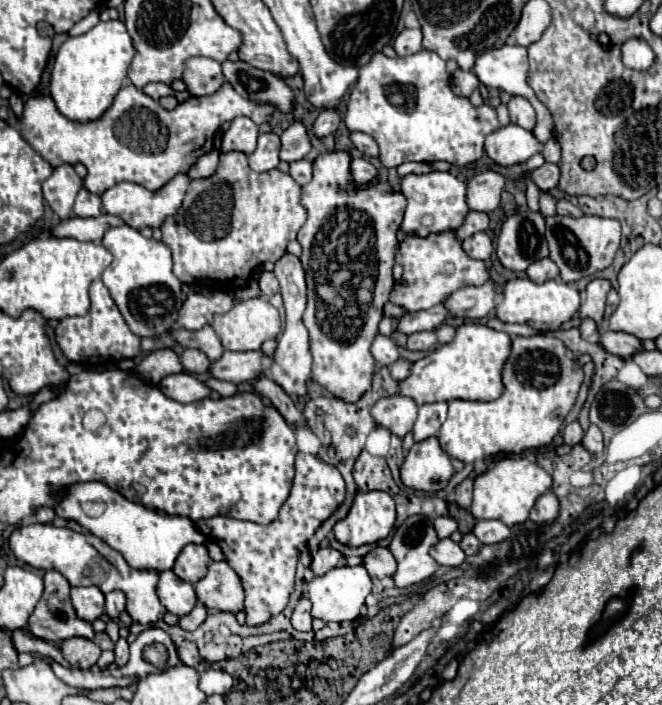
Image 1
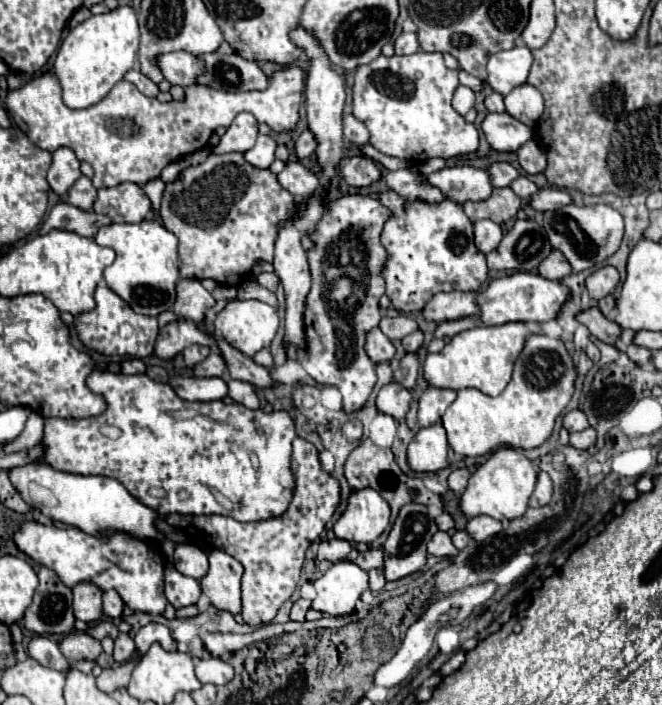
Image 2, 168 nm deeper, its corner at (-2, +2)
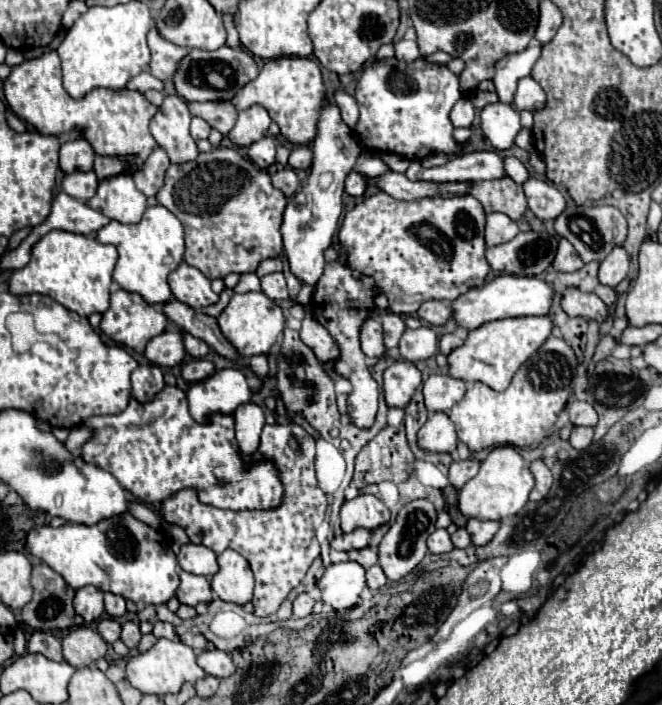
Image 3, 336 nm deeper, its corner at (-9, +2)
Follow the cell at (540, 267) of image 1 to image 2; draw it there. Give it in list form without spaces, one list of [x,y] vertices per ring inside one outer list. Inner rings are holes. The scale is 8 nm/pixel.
[[[552,250],[550,256],[540,262],[538,272],[540,272],[542,278],[548,278],[548,280],[562,280],[564,276],[570,274],[570,264],[566,262],[566,258],[564,258],[558,250]]]

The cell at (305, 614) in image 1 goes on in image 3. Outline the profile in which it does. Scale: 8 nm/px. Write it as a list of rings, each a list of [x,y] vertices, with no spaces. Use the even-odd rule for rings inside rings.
[[[299,594],[295,600],[293,600],[293,614],[297,618],[305,618],[311,614],[311,608],[313,608],[315,600],[309,596],[309,594]]]

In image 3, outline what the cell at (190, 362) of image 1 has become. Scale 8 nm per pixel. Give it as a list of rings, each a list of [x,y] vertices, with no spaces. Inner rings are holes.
[[[183,334],[183,346],[193,358],[203,358],[209,354],[209,346],[201,338],[195,338],[191,334]]]

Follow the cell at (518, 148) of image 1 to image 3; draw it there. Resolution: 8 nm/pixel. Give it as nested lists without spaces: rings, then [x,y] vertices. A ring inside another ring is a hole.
[[[503,102],[487,104],[481,110],[481,130],[497,150],[507,150],[521,130],[519,114]]]

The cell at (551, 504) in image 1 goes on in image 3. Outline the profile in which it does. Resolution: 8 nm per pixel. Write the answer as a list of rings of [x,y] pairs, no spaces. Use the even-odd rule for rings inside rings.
[[[533,460],[533,462],[529,464],[529,470],[531,470],[533,478],[535,478],[535,486],[533,486],[531,494],[529,494],[529,500],[539,502],[541,498],[547,496],[551,484],[553,484],[553,474],[551,474],[551,470],[545,466],[543,460]]]

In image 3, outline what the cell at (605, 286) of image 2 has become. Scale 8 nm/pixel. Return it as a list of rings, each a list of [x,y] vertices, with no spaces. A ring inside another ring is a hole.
[[[615,246],[613,252],[599,266],[599,282],[607,286],[617,286],[629,272],[631,258],[623,246]]]

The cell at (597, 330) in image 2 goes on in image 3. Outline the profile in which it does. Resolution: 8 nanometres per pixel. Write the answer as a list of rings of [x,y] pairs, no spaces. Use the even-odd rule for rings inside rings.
[[[567,288],[561,298],[561,306],[569,316],[581,316],[587,320],[603,322],[607,318],[607,306],[593,292],[581,292],[579,288]]]

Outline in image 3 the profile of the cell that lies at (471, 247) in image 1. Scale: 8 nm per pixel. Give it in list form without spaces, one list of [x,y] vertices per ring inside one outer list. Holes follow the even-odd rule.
[[[487,214],[487,228],[485,228],[485,242],[487,246],[497,246],[503,242],[509,242],[511,238],[515,238],[519,232],[517,224],[505,216],[505,214]]]

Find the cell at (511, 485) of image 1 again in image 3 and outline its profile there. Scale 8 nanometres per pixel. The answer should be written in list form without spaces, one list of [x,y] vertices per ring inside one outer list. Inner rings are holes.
[[[497,446],[481,462],[479,472],[459,490],[459,510],[465,518],[477,520],[503,520],[515,516],[529,500],[535,480],[529,464],[511,446]]]

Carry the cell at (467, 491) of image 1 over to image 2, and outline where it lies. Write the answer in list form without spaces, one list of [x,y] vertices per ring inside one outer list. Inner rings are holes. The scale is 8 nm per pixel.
[[[466,468],[454,470],[450,474],[450,478],[448,478],[448,486],[450,486],[450,490],[456,492],[456,496],[462,496],[464,490],[466,490],[466,486],[468,486],[468,480],[470,480],[470,472]]]

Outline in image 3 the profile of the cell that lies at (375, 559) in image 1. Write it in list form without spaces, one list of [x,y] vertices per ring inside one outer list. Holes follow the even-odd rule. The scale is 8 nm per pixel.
[[[363,548],[363,550],[349,550],[349,560],[361,564],[363,568],[369,568],[373,564],[377,564],[377,552],[373,548]]]

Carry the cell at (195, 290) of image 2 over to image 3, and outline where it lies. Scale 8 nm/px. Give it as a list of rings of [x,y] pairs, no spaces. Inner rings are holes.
[[[181,262],[181,266],[177,266],[177,270],[169,274],[169,286],[179,302],[195,310],[207,308],[219,300],[219,296],[211,290],[209,278],[205,278],[201,270],[187,266],[185,262]]]

